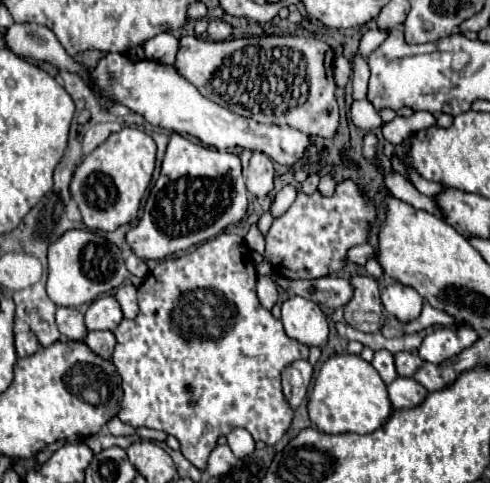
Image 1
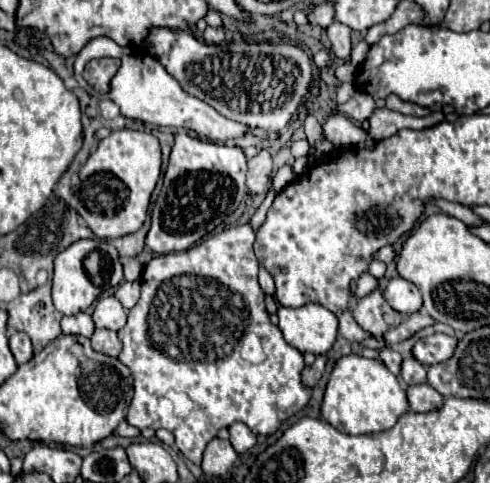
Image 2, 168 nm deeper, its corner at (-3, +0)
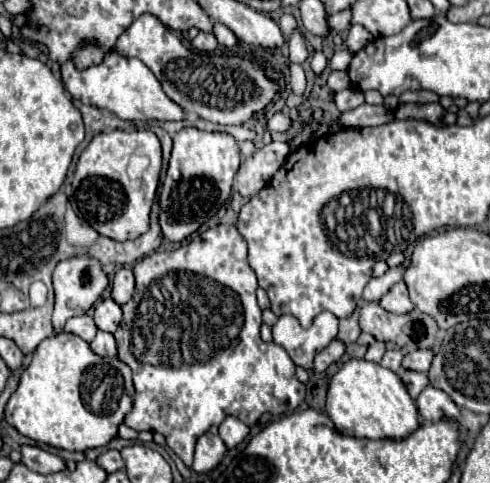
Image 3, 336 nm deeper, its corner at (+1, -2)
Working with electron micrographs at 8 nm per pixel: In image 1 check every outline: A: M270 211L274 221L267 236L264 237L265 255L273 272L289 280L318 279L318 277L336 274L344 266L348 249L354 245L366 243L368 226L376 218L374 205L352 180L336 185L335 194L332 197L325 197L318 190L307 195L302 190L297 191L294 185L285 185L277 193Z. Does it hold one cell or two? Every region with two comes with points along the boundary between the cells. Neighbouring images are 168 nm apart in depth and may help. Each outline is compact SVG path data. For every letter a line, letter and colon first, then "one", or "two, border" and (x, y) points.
A: two, border (298, 191), (286, 211), (274, 219)

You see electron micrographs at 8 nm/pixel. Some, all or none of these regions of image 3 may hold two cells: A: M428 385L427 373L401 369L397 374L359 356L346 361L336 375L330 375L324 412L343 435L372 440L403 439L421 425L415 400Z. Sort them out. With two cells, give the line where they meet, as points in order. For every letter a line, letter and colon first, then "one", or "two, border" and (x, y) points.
A: two, border (399, 374), (399, 379), (405, 386), (407, 393), (414, 400)

